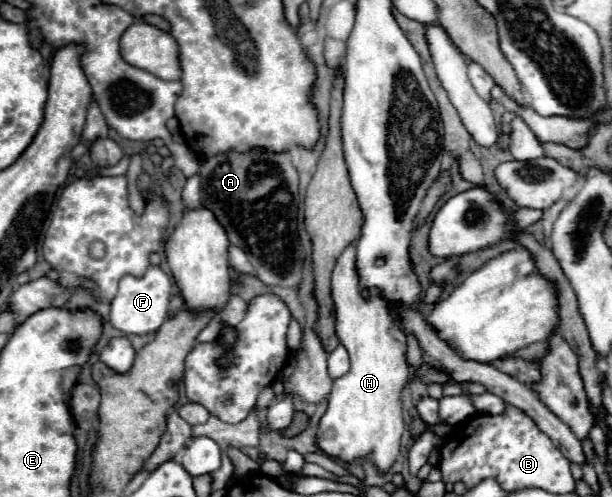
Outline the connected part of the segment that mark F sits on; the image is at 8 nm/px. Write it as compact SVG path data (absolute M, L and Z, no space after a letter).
M150 265L146 275L140 279L132 275L122 277L118 285L118 293L110 303L112 327L126 335L148 335L158 331L158 327L166 321L166 315L168 315L170 291L172 291L170 277L160 267L154 267L154 265Z

